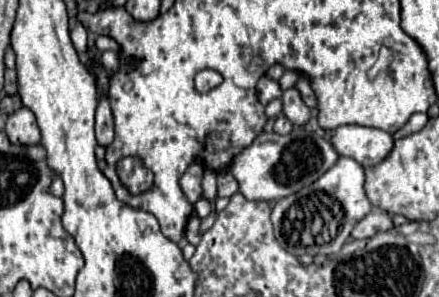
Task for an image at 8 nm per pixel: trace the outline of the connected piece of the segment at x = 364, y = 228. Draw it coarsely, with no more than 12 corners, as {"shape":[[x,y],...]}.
{"shape":[[384,210],[366,214],[350,234],[350,240],[372,238],[392,228]]}

